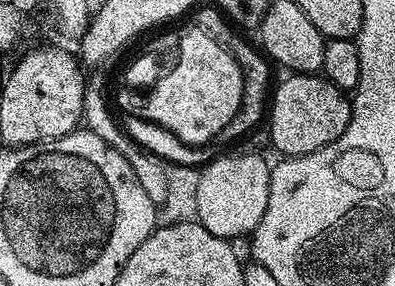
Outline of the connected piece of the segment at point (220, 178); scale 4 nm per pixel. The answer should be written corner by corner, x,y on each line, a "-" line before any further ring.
221,155
202,166
195,196
196,222
220,239
237,241
240,235
252,236
267,213
270,170
270,160
261,155

